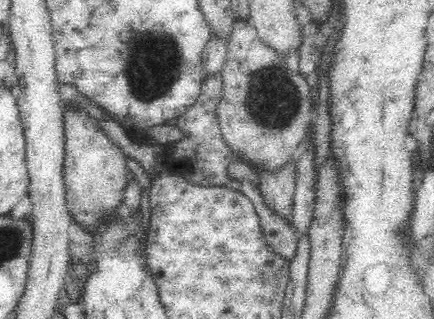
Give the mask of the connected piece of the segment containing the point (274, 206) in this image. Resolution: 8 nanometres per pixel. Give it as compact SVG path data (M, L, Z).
M288 163L288 166L280 172L260 172L259 189L262 199L269 210L288 222L292 221L294 208L296 166Z

